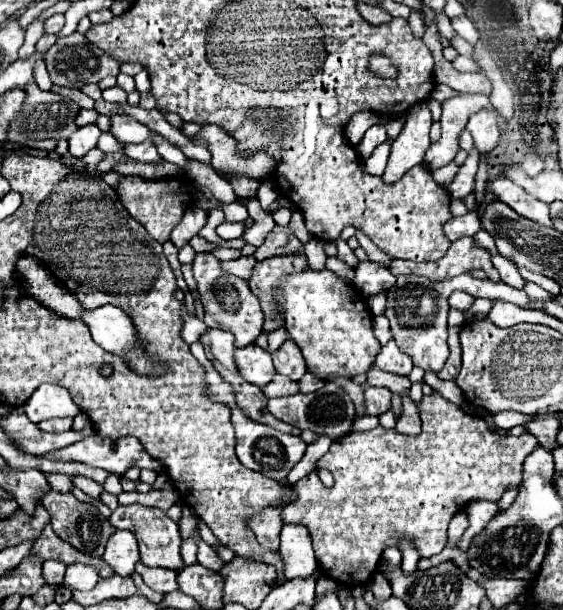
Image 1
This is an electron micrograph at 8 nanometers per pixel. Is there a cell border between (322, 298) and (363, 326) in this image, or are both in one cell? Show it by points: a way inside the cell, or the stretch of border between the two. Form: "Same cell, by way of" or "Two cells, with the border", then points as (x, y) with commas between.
Same cell, by way of (335, 319)

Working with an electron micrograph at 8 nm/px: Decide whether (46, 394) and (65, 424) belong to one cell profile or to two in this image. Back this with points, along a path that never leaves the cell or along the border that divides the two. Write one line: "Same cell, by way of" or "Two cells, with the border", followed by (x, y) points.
Two cells, with the border (37, 424), (46, 421), (47, 419), (67, 417), (73, 418)

